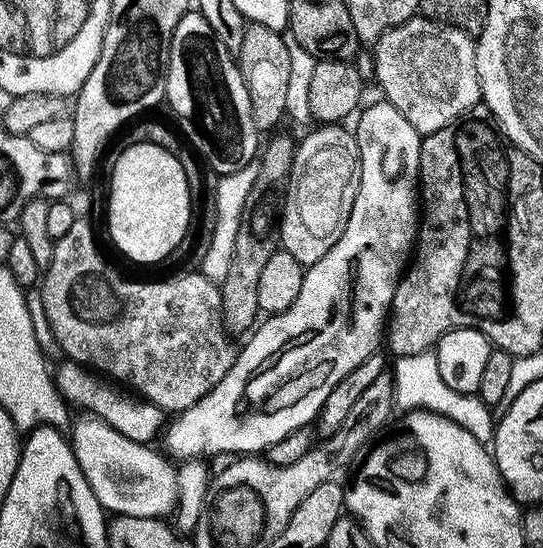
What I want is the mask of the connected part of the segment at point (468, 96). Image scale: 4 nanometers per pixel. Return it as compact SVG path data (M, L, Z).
M423 18L411 20L390 30L374 45L376 80L388 99L385 101L391 107L397 108L402 118L406 118L406 122L410 122L410 126L414 126L414 130L418 130L421 137L432 136L438 130L446 130L446 126L461 120L467 112L481 107L476 46L477 41L462 30L454 30L450 26L442 26Z

